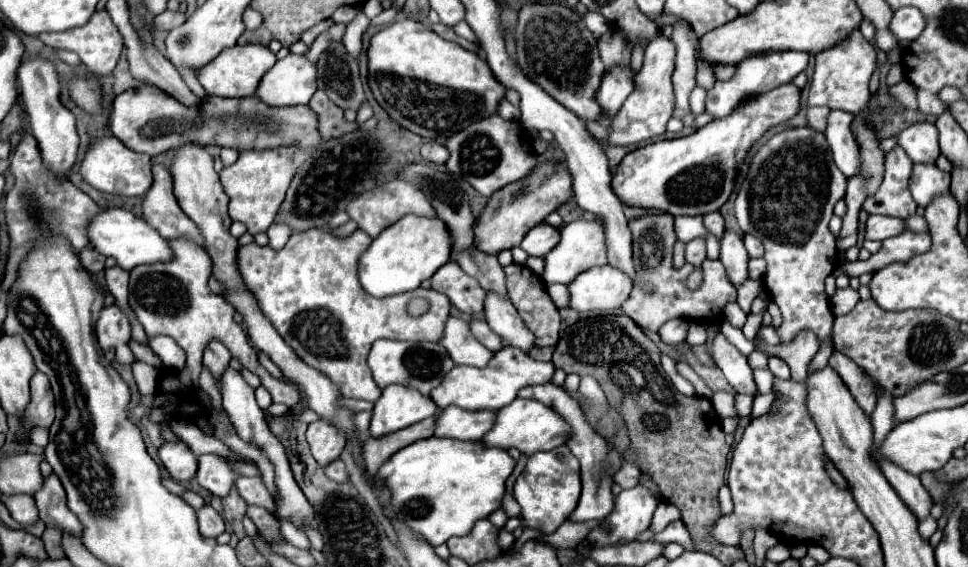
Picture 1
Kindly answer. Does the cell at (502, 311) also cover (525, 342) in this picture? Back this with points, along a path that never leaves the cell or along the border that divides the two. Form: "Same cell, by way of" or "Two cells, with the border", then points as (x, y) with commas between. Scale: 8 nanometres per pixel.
Same cell, by way of (509, 329)

